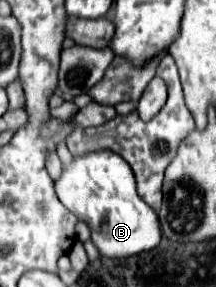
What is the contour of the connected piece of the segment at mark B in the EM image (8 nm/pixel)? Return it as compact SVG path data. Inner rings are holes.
M109 149L91 151L91 153L85 153L83 157L73 157L71 163L63 165L63 171L61 171L59 179L55 181L55 193L57 193L59 201L79 221L87 223L87 227L91 229L91 241L95 243L95 247L105 257L137 255L141 251L149 251L149 249L157 247L157 243L161 239L157 213L139 197L137 185L135 185L135 175L133 175L131 167L127 165L127 161L123 161L123 157L119 157L115 153L109 153Z

